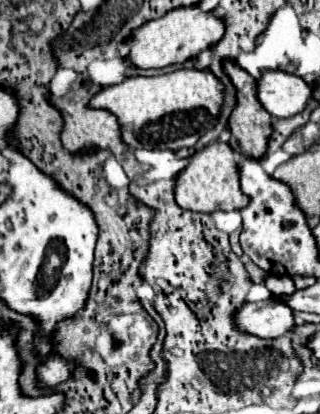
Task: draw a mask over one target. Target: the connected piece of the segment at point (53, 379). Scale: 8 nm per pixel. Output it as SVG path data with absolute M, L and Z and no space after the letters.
M60 356L46 358L46 362L38 368L38 378L42 386L56 386L64 382L72 374L72 364L64 362Z

